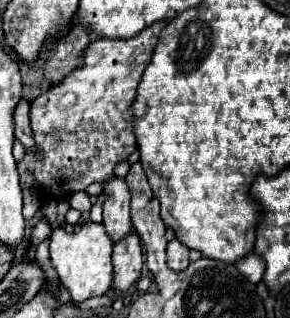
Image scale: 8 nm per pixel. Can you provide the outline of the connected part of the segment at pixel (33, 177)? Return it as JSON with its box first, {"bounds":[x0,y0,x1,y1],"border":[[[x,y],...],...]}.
{"bounds":[17,21,165,199],"border":[[[161,21],[133,39],[97,39],[89,43],[81,57],[83,65],[31,101],[29,115],[35,149],[25,151],[25,157],[17,163],[23,191],[43,191],[47,199],[67,199],[95,181],[113,177],[115,165],[125,161],[137,147],[129,105],[163,27],[165,23]]]}

